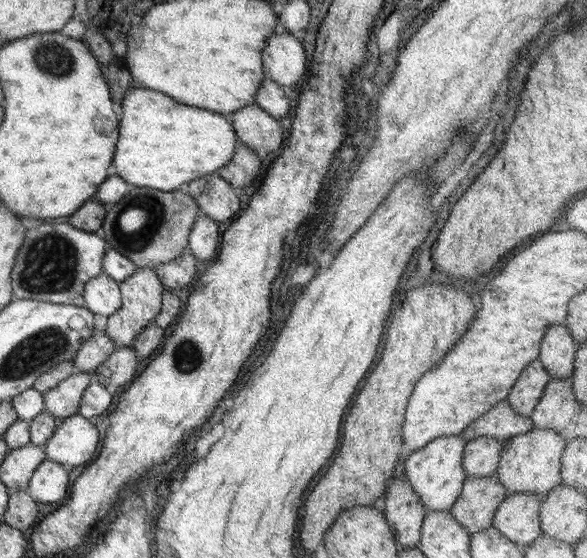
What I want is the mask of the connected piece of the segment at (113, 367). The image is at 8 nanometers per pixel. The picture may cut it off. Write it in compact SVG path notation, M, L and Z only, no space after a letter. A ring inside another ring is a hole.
M131 346L117 348L96 370L97 382L123 386L138 374L141 359Z

